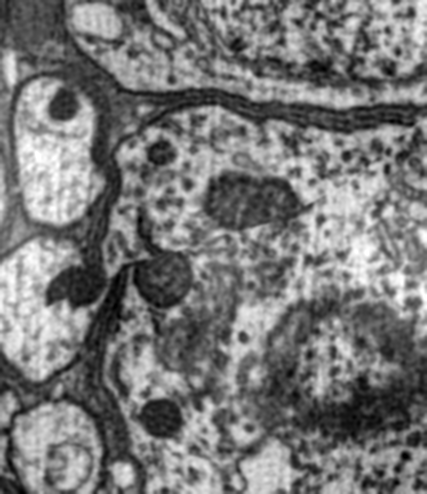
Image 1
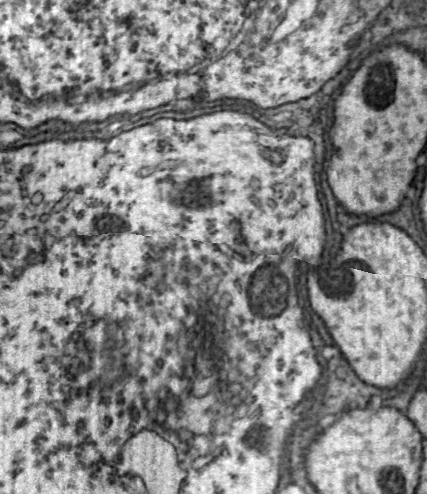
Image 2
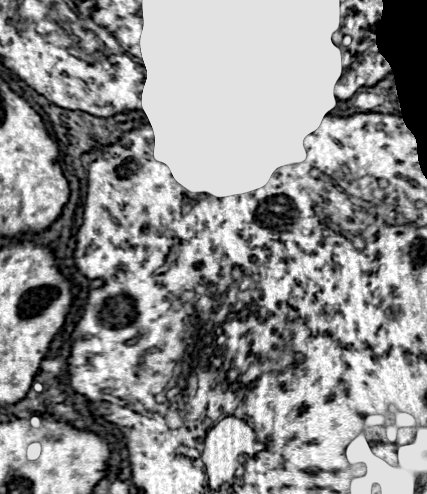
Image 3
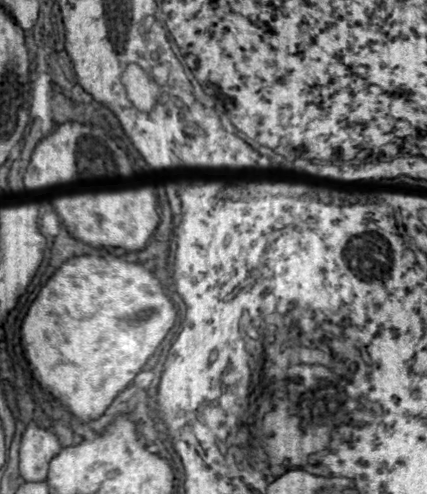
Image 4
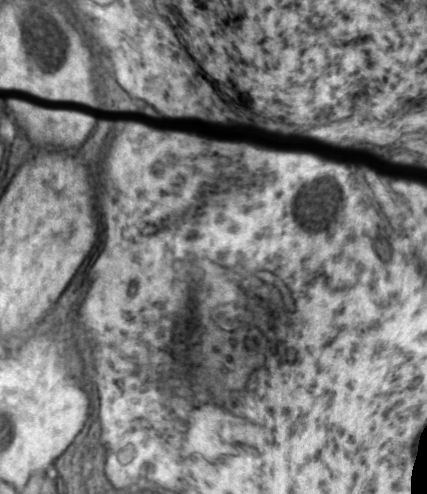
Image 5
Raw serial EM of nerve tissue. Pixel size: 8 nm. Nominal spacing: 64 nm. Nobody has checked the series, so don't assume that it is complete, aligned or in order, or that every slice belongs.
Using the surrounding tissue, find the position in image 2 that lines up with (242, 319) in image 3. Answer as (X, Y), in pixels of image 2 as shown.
(153, 319)

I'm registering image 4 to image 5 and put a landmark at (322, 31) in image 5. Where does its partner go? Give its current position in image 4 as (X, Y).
(369, 81)

